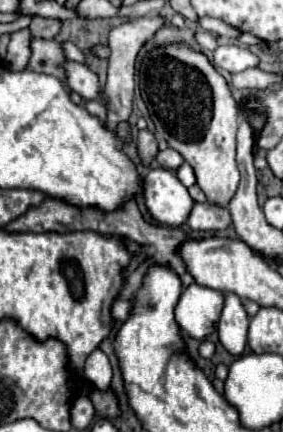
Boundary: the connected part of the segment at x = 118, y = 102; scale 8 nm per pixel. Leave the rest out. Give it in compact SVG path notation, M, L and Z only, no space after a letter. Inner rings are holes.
M146 16L146 18L136 18L136 20L130 20L126 24L120 24L120 26L114 26L110 30L108 36L108 45L111 49L111 55L108 61L108 74L107 81L104 87L102 95L102 104L106 106L107 117L105 120L105 126L112 131L112 134L116 136L118 144L120 138L116 134L116 127L120 122L127 122L132 113L133 98L134 98L134 62L136 62L136 54L138 50L144 46L144 42L148 38L154 36L154 32L164 24L164 20L160 16Z

